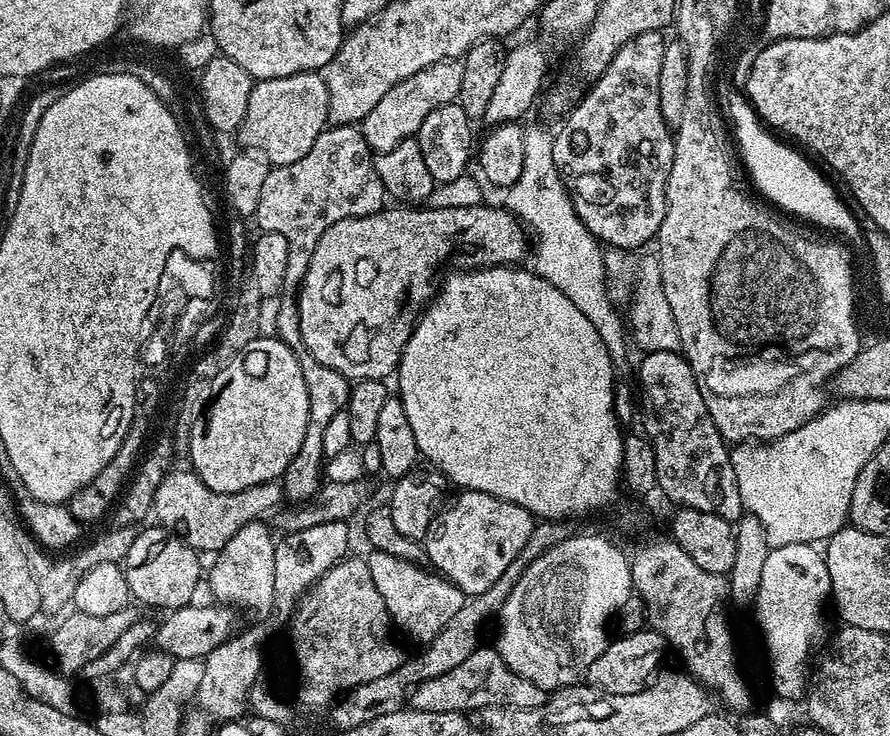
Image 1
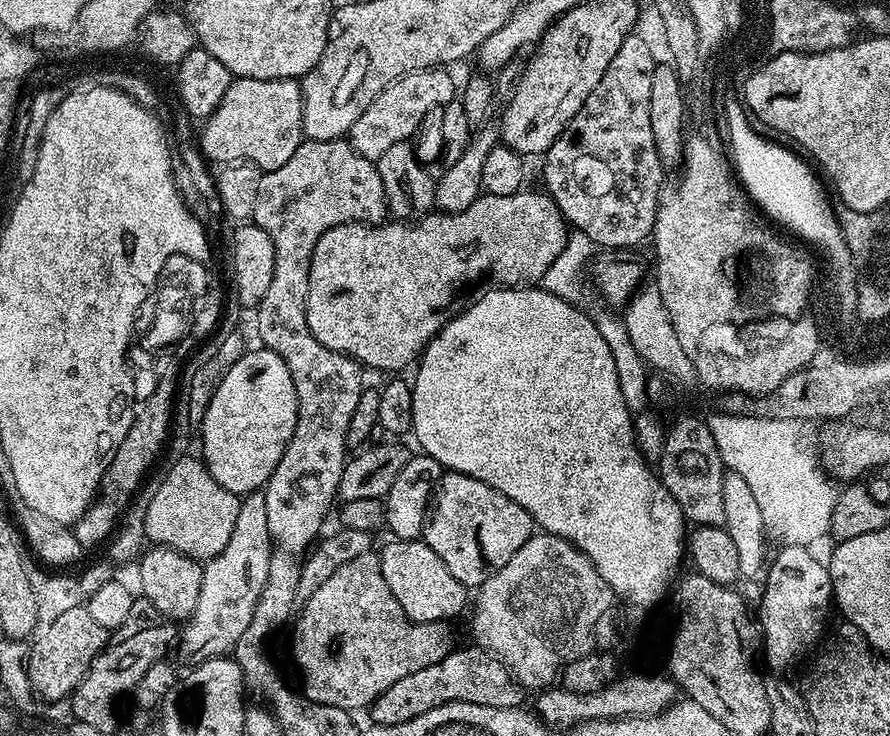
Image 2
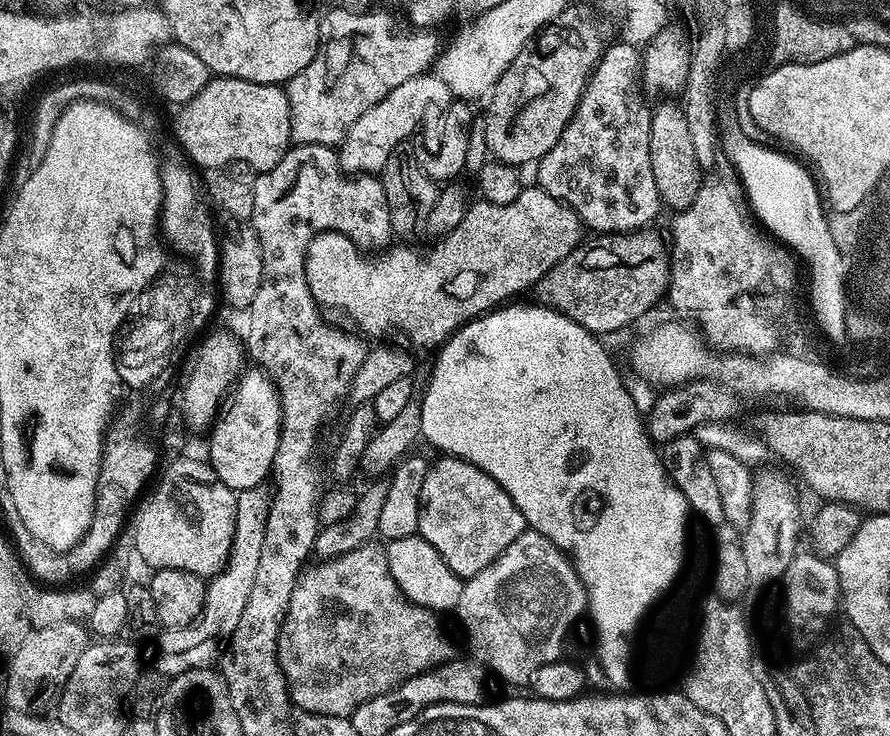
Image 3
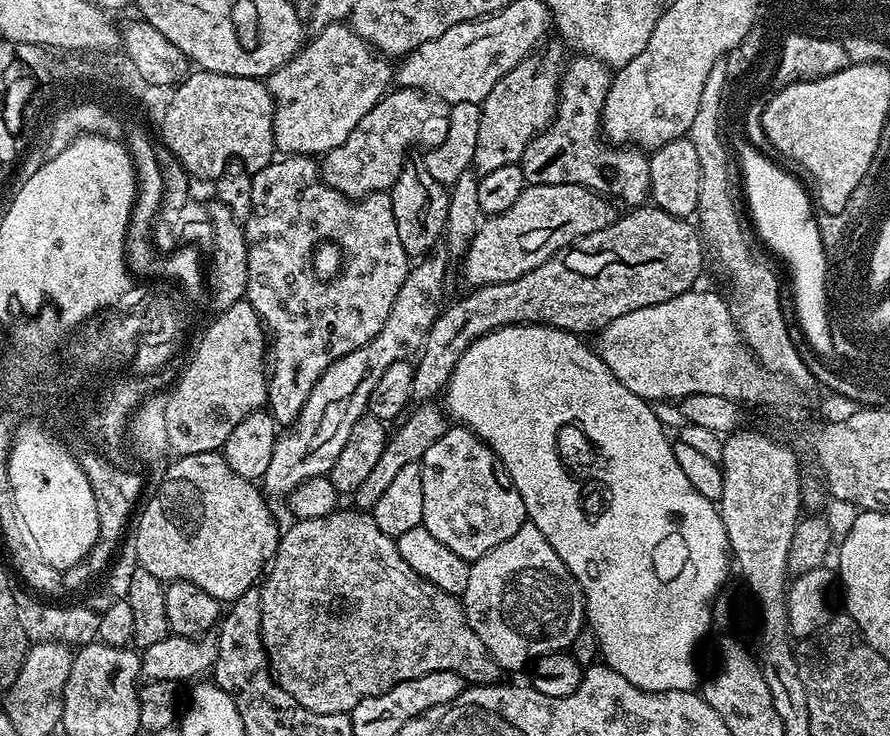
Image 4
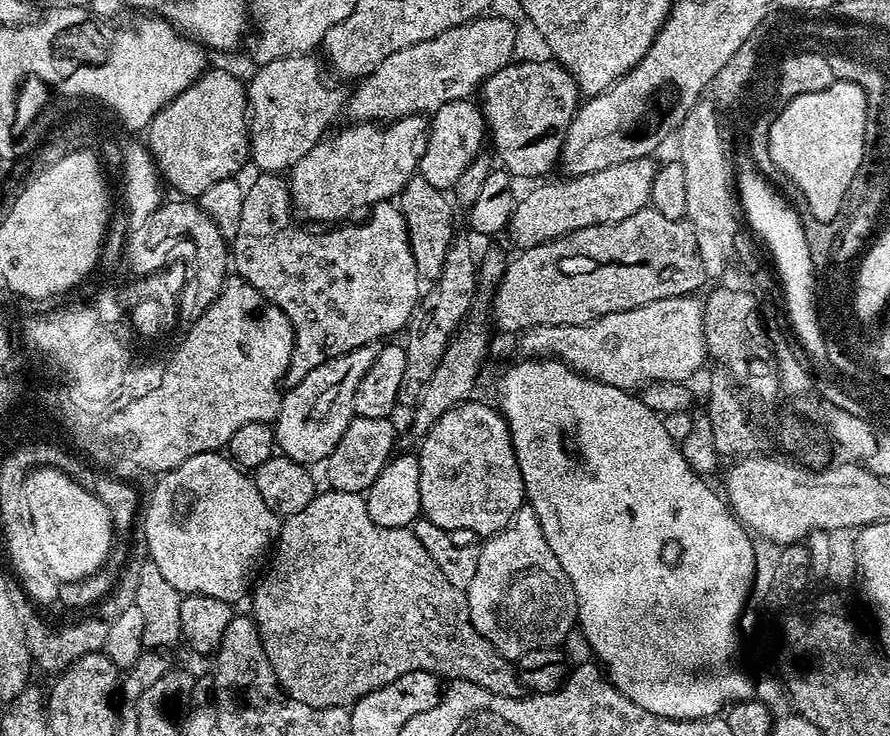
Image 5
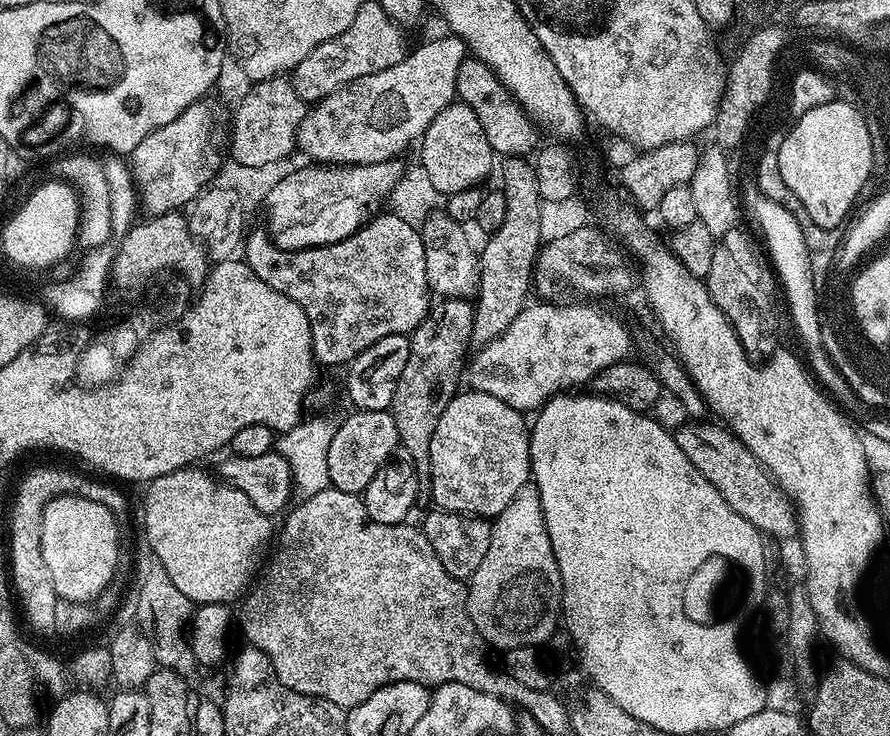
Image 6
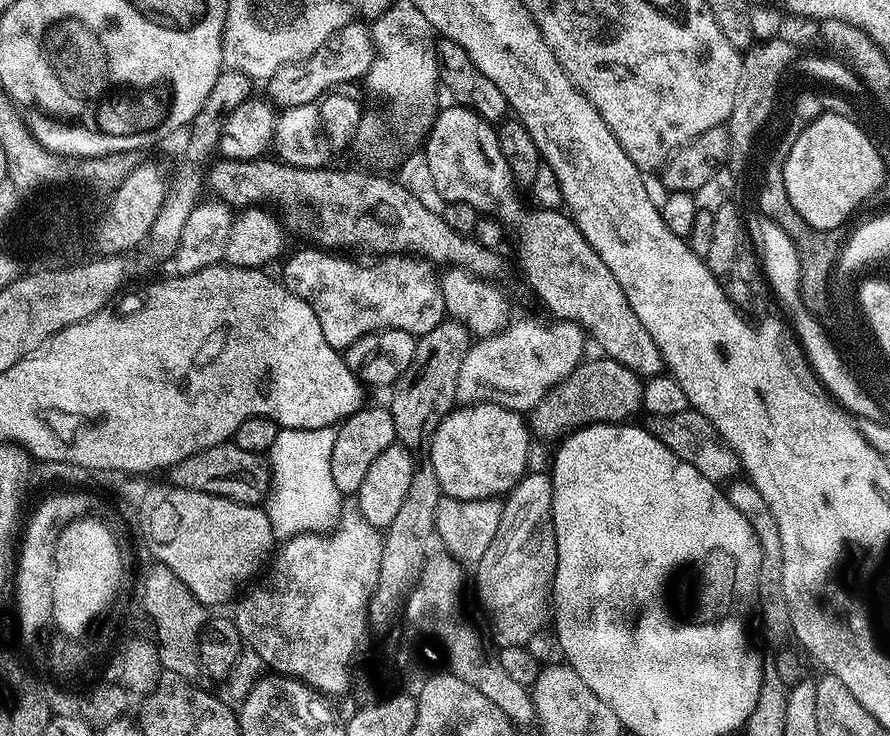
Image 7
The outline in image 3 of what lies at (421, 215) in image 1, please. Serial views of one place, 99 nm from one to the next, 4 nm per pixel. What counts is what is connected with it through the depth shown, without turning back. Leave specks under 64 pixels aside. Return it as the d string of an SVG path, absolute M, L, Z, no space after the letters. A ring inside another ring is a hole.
M539 186L531 187L521 187L518 198L514 198L514 202L506 202L506 206L498 206L482 199L469 203L462 222L458 222L453 232L435 243L437 245L429 256L420 257L412 246L393 247L385 251L381 255L385 256L375 264L374 261L367 260L364 257L367 255L362 254L354 241L341 232L319 232L308 243L304 255L306 286L310 286L310 294L317 304L325 309L341 308L362 331L369 332L372 336L380 336L387 328L401 324L414 343L439 346L461 324L475 320L477 316L483 316L497 306L519 297L516 295L527 284L528 287L534 286L585 239L586 225L569 204L564 204Z

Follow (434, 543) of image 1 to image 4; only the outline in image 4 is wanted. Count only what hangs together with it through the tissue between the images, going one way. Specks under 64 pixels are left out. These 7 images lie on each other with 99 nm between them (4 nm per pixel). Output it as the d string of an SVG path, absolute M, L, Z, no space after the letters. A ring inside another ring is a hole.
M448 427L442 438L426 450L419 465L422 470L422 524L430 534L434 534L434 538L438 538L438 542L442 542L442 546L450 546L458 558L469 562L482 558L482 554L494 550L494 546L502 546L506 538L518 534L528 520L522 494L518 494L506 466L494 454L492 447L471 428Z

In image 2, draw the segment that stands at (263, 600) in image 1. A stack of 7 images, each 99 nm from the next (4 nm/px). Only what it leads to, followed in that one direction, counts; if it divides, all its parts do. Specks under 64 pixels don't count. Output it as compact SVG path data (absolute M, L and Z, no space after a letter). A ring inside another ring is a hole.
M257 490L241 499L238 522L234 522L230 542L226 542L222 551L204 564L198 606L178 636L181 665L195 666L215 656L227 657L235 649L238 638L242 638L246 626L250 626L250 618L254 618L254 608L262 594L262 586L266 586L266 574L270 574L271 557L272 539L270 526L266 522L266 498L263 491Z

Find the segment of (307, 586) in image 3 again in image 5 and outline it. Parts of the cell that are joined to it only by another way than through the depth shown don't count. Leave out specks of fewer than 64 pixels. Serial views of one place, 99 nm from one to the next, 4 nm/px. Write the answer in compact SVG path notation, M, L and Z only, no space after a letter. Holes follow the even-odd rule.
M331 490L317 491L316 497L306 506L306 510L298 510L298 514L287 517L281 523L280 535L274 544L274 555L267 565L268 573L259 577L254 591L251 593L252 609L250 615L256 622L256 629L260 632L260 641L266 650L266 658L270 658L270 666L276 675L276 681L288 695L294 697L311 708L335 708L337 706L351 706L366 694L394 682L394 678L402 678L402 674L411 672L432 672L448 682L465 680L474 682L474 686L482 686L482 690L490 690L490 694L498 694L502 698L518 698L525 695L526 689L520 682L517 669L513 661L506 659L500 651L486 638L474 630L468 617L468 601L461 589L450 586L446 582L446 574L438 570L438 562L426 554L426 546L418 542L415 531L411 527L387 528L378 526L374 518L368 513L368 501L358 492L333 492Z

